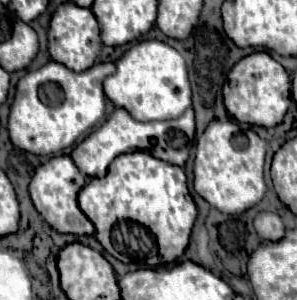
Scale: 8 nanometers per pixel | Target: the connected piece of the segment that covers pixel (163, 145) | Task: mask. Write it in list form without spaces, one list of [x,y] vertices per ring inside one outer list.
[[[117,108],[101,128],[91,132],[81,144],[73,148],[71,158],[85,176],[103,178],[107,172],[107,166],[111,164],[115,156],[125,152],[137,152],[137,150],[149,152],[159,160],[183,166],[185,160],[189,158],[189,148],[193,140],[195,140],[193,108],[187,108],[183,116],[175,120],[165,120],[165,122],[137,122],[125,108]]]

